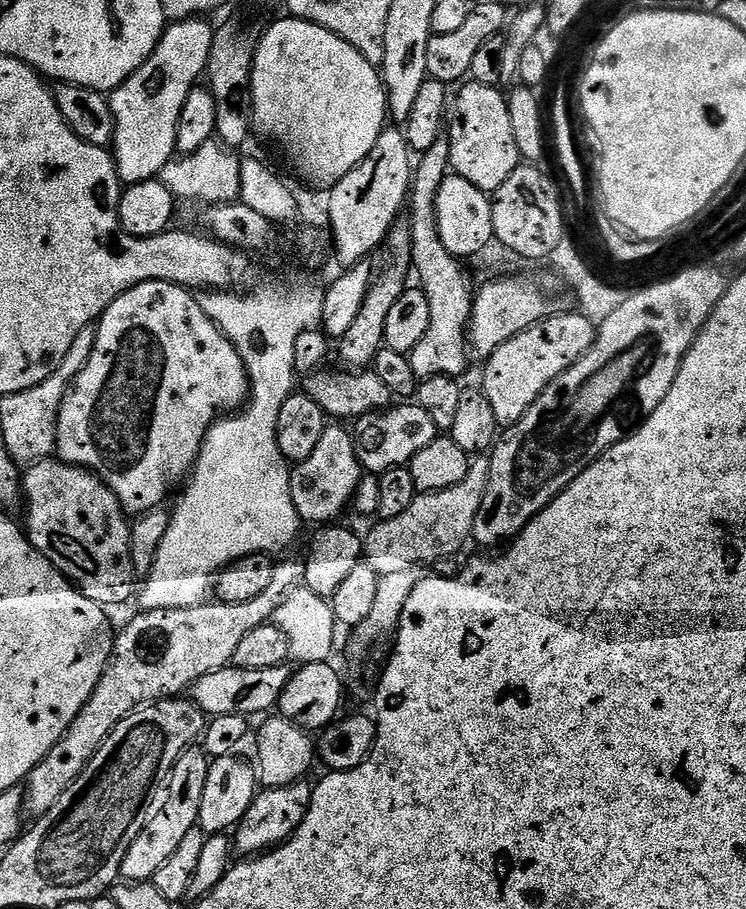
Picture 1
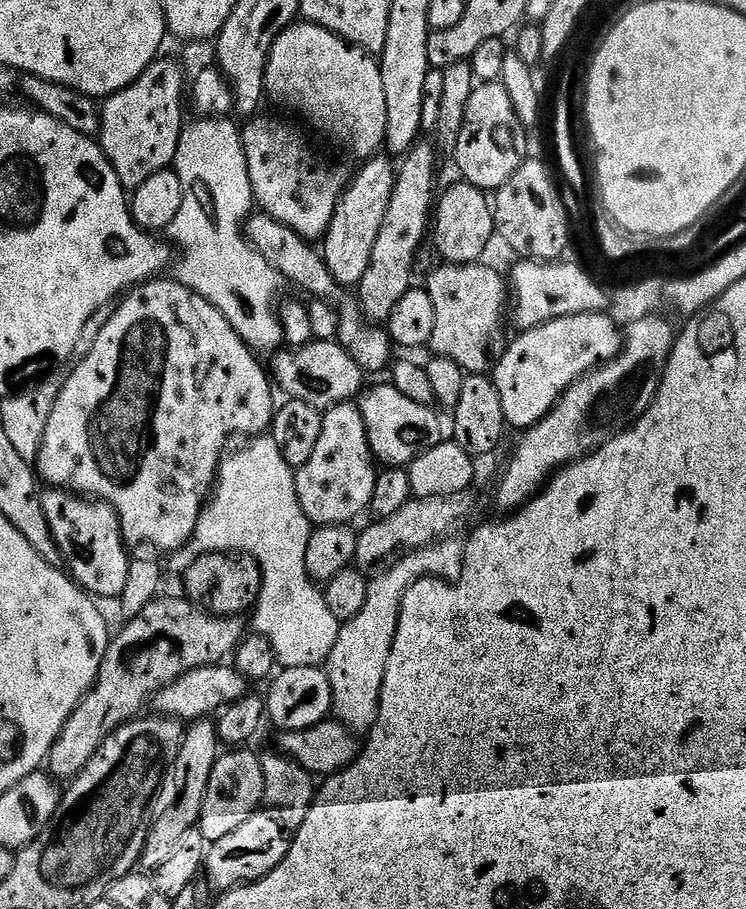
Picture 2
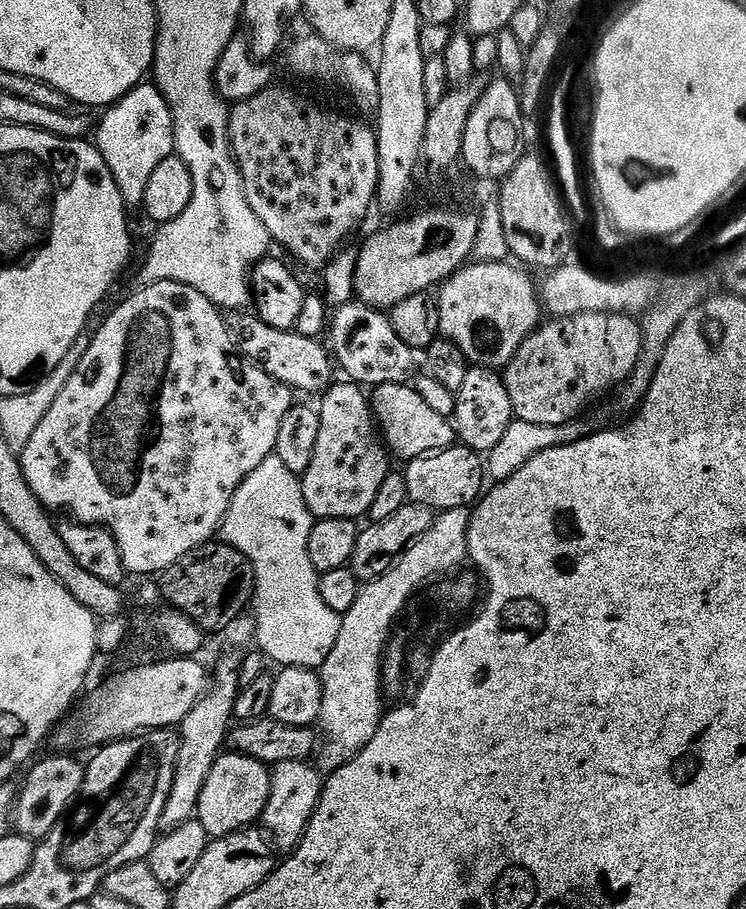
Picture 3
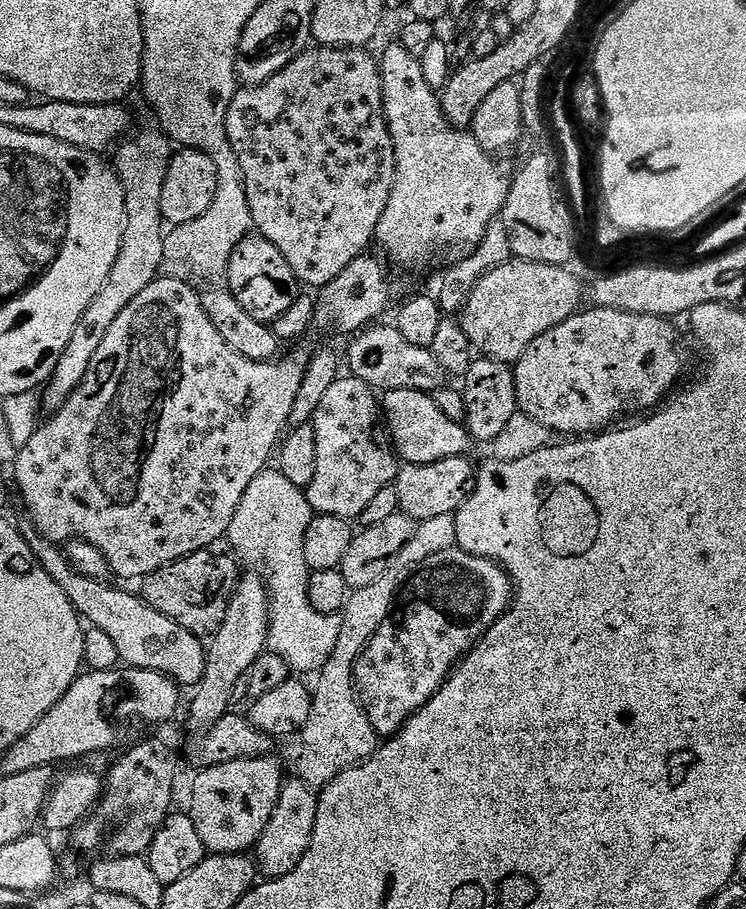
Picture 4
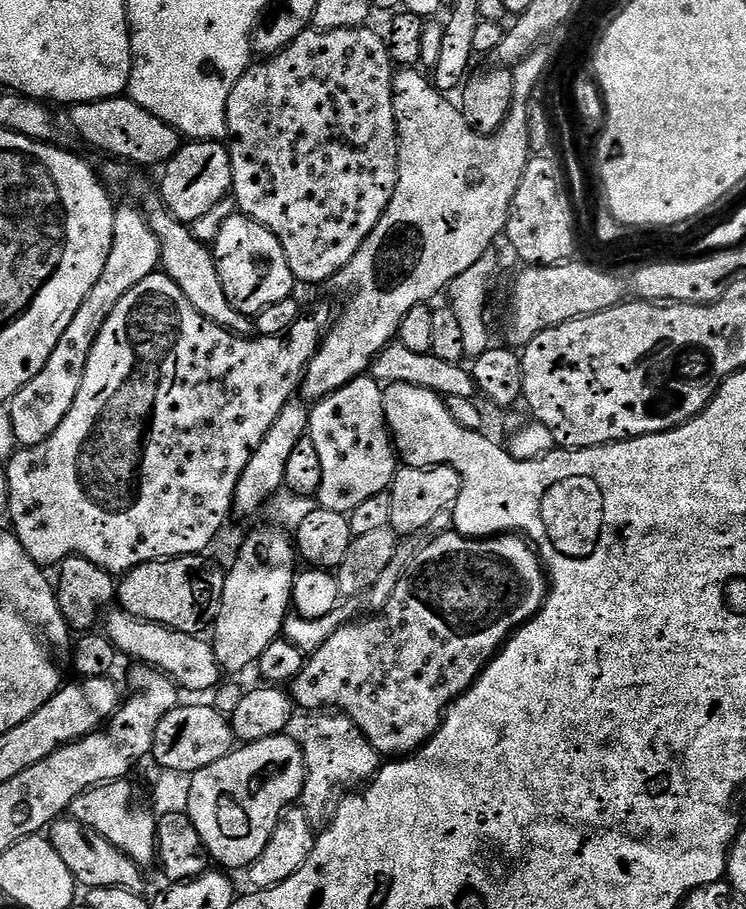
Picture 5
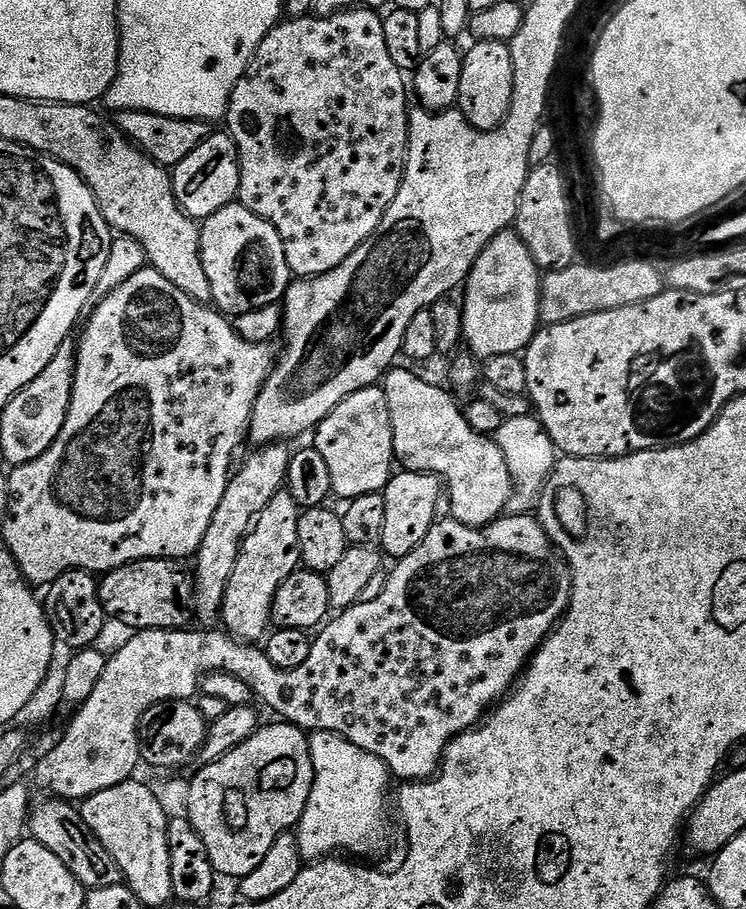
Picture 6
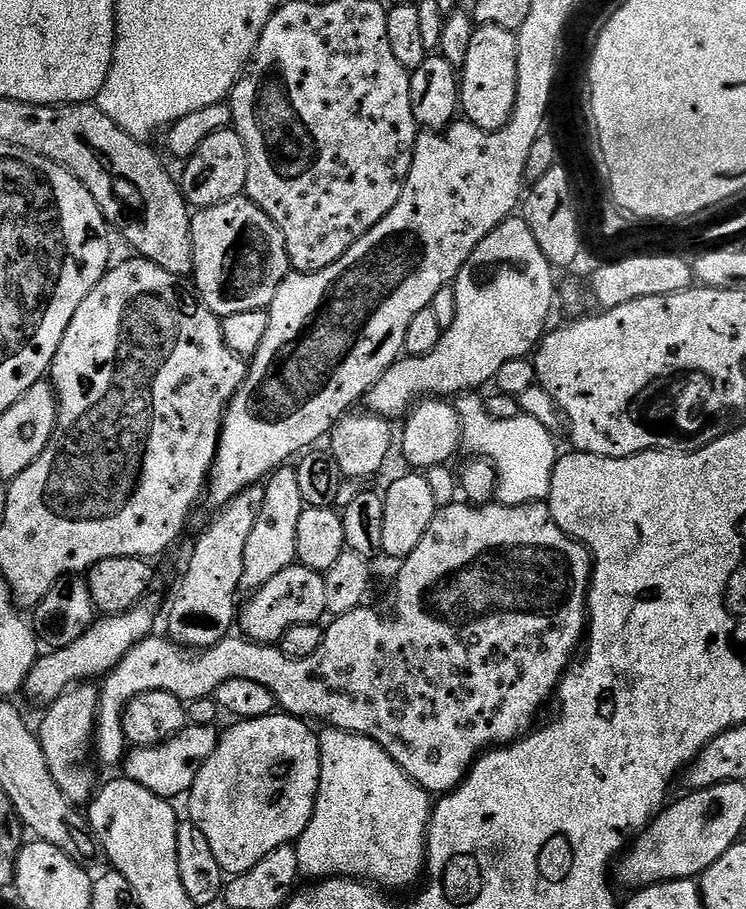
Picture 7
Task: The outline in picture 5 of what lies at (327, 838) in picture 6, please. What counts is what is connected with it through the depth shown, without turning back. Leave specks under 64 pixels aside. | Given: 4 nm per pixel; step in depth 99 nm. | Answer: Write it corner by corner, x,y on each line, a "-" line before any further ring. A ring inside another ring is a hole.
316,714
309,720
312,721
305,726
302,735
304,793
299,803
308,816
319,818
324,811
324,815
329,811
333,803
332,795
339,788
348,790
371,780
382,767
382,757
374,750
374,746
370,746
370,742
358,731
350,717
343,714

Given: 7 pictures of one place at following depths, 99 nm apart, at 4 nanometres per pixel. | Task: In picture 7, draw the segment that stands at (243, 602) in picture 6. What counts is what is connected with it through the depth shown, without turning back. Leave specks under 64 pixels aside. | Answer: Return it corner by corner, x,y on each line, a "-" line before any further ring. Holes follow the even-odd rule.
295,467
277,468
267,477
263,489
262,510
258,510
258,522
254,522
254,530
250,530
250,538
246,541
246,558
240,583
244,590
261,588
270,578
274,578
274,574
282,574
282,570
297,563
298,518
302,518
306,505
298,486

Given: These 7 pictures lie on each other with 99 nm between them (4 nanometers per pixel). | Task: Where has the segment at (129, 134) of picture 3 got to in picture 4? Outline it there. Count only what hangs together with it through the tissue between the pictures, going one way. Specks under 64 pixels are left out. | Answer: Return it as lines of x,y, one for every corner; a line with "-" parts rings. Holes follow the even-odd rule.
133,131
127,138
121,139
114,149
114,171
124,191
124,233
118,258
102,290
94,294
94,302
90,302
82,318
78,318
78,326
74,326
74,334
70,334
70,342
66,342
66,350
62,350
62,358
58,358
54,374
42,389
42,408
45,413
56,412
67,402
70,394
74,394
82,378
86,378
86,370
90,370
90,362
98,346
102,346
102,338
106,338
110,326
114,326
114,318
118,318
118,314
122,314
122,310
126,310
126,306
130,306
130,302
161,275
166,224
160,199
162,186
166,182
166,170
174,155
174,144
163,131
155,131

